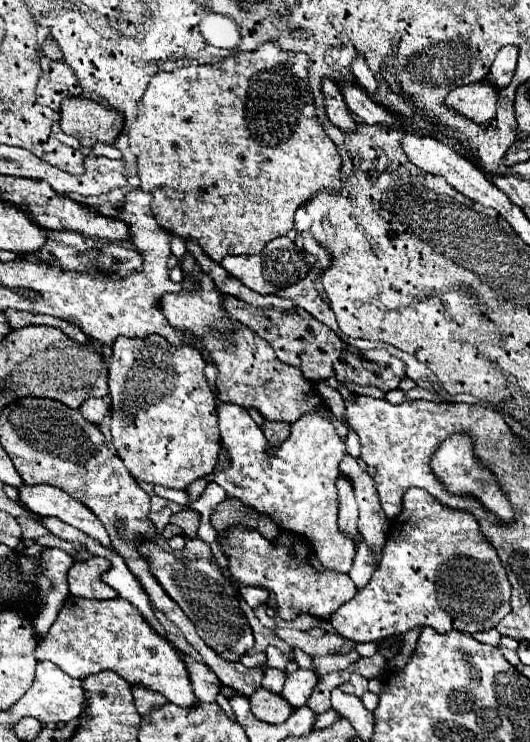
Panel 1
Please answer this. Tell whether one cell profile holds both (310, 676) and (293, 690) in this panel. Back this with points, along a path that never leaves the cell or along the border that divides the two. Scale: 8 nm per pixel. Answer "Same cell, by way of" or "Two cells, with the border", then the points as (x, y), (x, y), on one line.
Same cell, by way of (307, 685)

